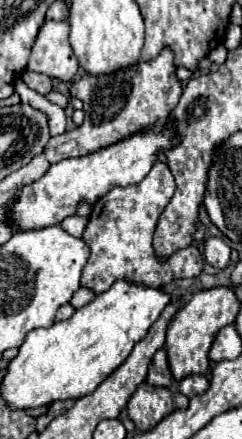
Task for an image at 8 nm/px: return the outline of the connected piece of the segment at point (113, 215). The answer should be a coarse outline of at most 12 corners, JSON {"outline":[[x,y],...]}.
{"outline":[[166,163],[92,207],[82,285],[162,287],[198,277],[196,247],[160,263],[156,221],[176,191]]}

